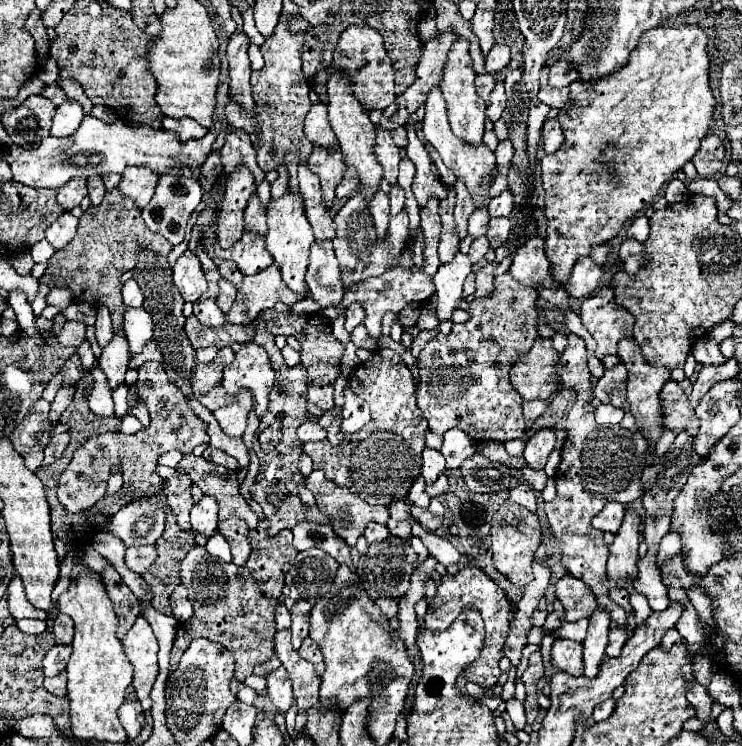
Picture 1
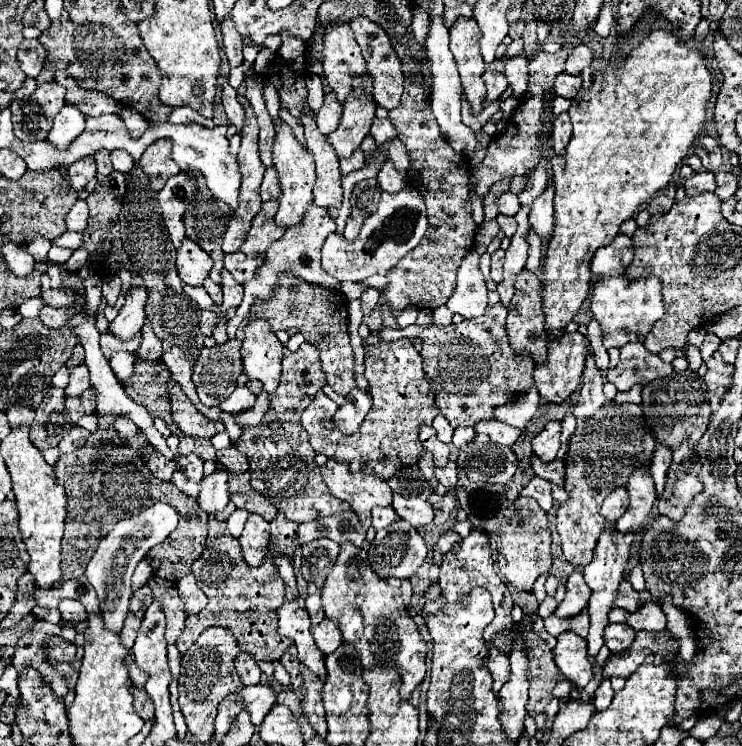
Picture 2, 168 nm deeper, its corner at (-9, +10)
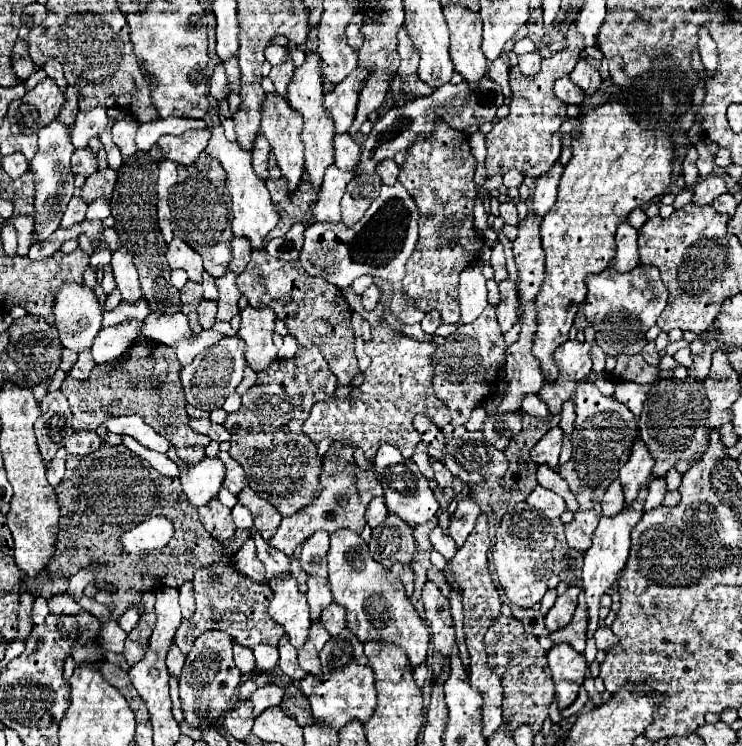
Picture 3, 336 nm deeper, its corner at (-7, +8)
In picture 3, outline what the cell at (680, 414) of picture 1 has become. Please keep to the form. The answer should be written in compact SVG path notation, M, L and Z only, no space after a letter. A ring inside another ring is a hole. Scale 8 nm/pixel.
M688 376L684 380L660 380L652 386L650 396L644 402L644 410L638 418L640 438L656 460L652 476L664 476L674 466L684 474L696 462L696 458L700 458L704 446L708 446L708 426L704 428L706 414L708 398L704 394L702 380Z

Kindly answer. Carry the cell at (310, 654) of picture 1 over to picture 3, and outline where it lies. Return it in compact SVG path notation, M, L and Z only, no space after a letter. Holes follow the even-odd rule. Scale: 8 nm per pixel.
M330 604L322 616L320 616L322 626L328 630L328 634L332 638L336 638L336 634L340 634L340 630L346 626L346 618L344 618L344 608L338 604Z

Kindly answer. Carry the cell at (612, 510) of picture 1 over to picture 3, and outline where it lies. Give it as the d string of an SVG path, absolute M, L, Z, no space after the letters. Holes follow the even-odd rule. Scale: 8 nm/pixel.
M618 480L610 484L602 498L602 514L604 516L616 516L618 512L624 510L624 496L622 496L622 486Z

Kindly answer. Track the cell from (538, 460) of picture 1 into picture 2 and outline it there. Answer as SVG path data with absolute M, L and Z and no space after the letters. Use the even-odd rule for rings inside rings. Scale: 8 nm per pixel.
M548 422L544 430L532 438L532 450L540 460L552 462L556 458L560 450L560 430L560 422Z

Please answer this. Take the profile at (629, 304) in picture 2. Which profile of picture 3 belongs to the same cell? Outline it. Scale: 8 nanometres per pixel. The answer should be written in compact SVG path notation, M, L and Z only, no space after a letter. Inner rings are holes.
M636 266L626 274L602 270L586 278L588 296L584 302L584 316L596 330L596 344L612 356L640 354L646 346L646 332L666 308L668 290L662 286L660 274L654 266Z

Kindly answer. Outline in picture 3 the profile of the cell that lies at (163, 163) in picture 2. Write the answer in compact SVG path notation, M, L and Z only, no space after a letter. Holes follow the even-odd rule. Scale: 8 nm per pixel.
M206 128L206 130L188 130L180 136L162 136L158 140L162 158L182 166L194 164L204 146L208 144L208 134L210 130Z

